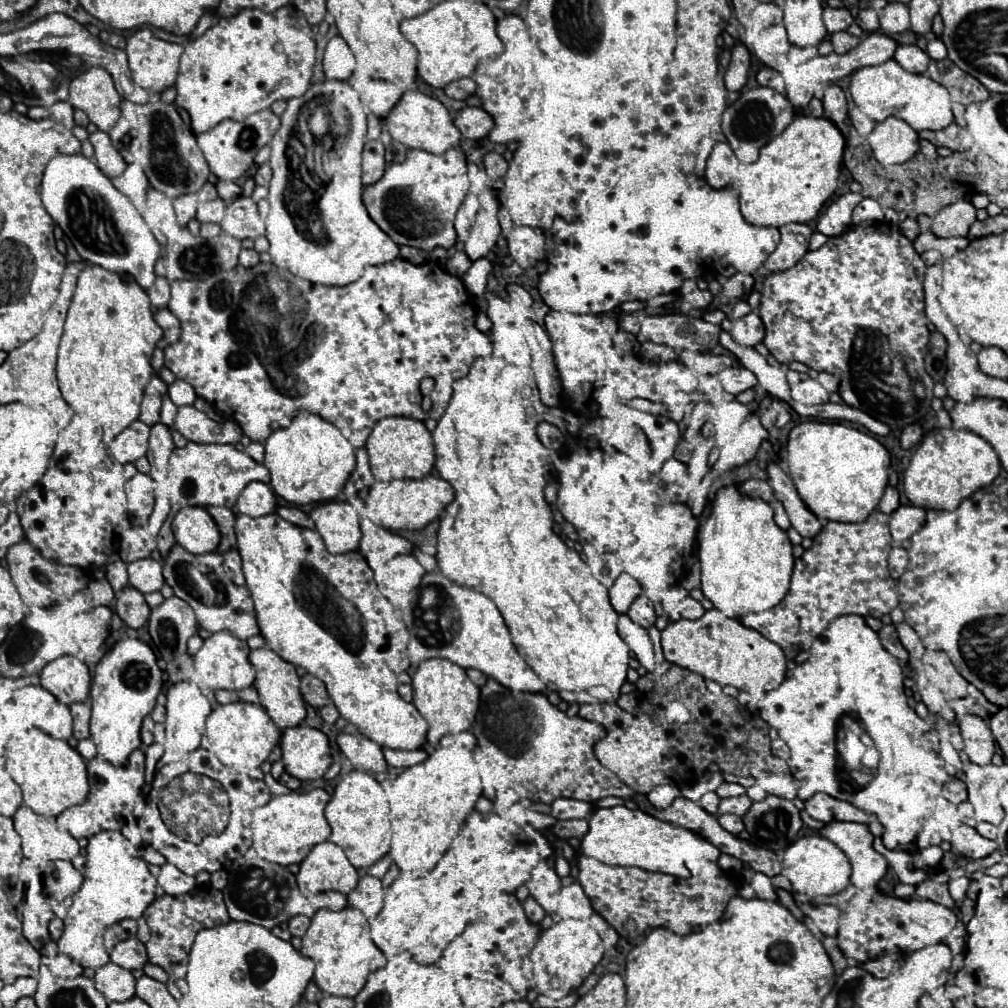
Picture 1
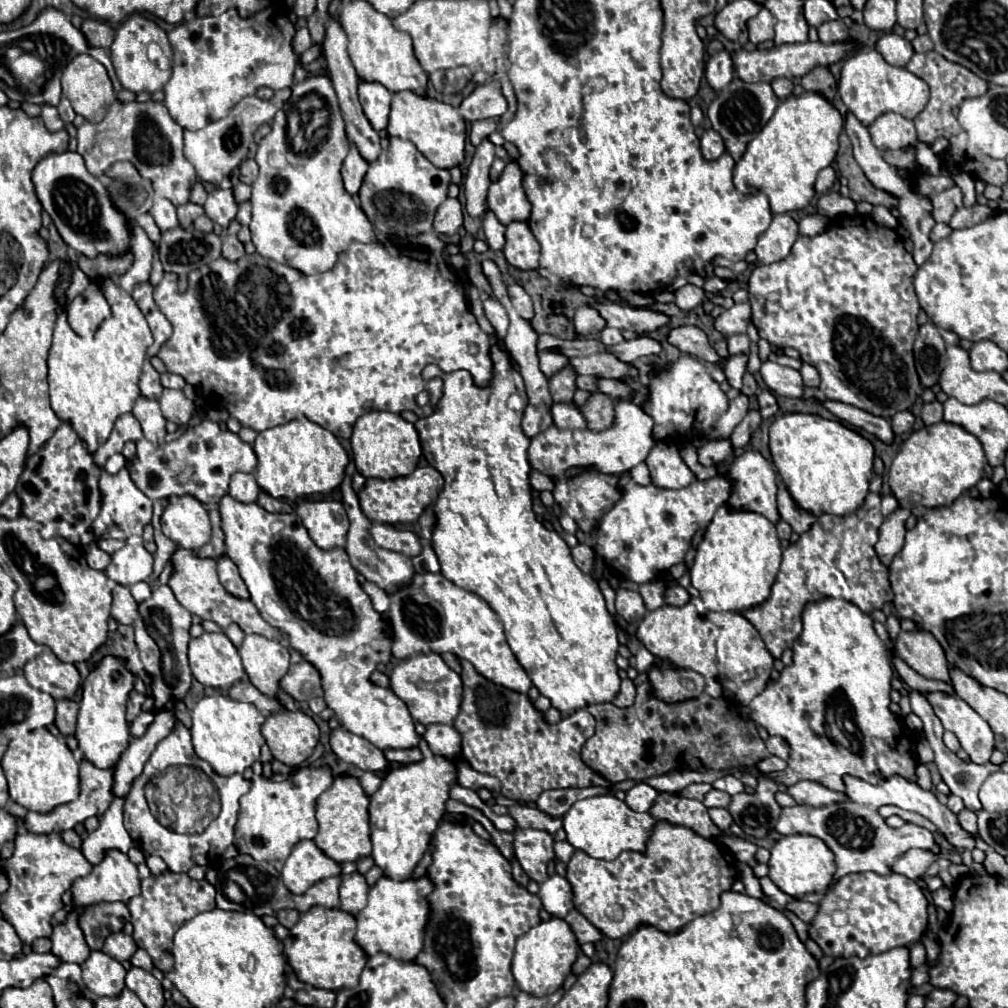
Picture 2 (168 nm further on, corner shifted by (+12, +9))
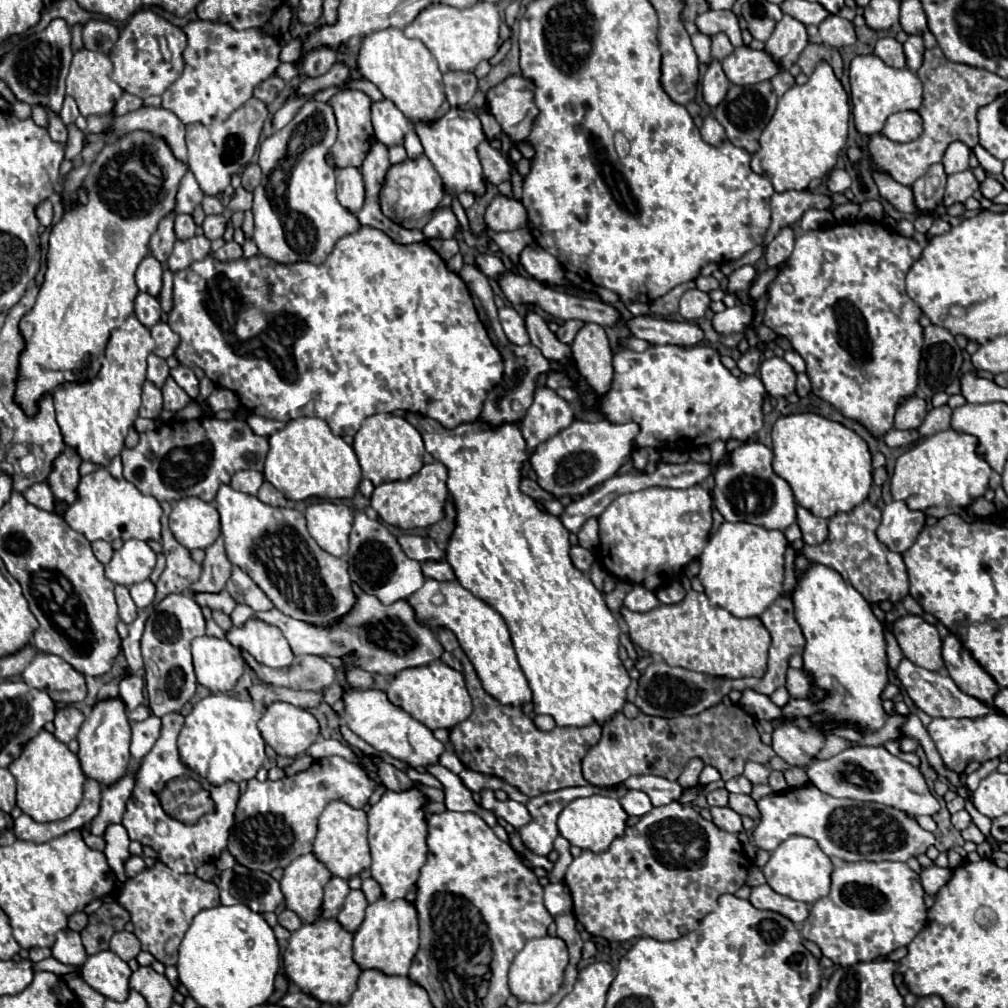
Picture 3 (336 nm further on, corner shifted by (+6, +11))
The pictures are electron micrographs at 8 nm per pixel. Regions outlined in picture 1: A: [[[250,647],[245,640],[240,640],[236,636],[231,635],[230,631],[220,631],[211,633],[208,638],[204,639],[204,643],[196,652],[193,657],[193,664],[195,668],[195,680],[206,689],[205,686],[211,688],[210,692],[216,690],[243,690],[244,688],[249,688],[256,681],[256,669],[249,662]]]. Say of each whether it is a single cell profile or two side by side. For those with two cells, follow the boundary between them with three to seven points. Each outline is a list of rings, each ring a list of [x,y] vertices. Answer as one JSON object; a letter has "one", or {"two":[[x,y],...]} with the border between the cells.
{"A":"one"}

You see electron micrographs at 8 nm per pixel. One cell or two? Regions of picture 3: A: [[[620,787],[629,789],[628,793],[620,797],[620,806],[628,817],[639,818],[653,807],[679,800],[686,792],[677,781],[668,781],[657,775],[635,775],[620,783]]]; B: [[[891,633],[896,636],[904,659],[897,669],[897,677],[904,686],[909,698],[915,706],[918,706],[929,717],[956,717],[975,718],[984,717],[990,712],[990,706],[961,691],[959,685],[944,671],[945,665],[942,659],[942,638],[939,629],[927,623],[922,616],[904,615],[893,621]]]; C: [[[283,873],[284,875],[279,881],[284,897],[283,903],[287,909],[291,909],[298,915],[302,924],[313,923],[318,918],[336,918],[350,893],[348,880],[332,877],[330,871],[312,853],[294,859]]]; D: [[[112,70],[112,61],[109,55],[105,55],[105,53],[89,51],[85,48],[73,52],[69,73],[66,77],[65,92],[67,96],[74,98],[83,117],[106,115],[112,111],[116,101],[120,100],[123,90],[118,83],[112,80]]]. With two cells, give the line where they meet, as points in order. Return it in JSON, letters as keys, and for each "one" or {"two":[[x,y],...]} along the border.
{"A":{"two":[[629,789],[641,790],[649,798],[653,806]]},"B":{"two":[[904,658],[923,668],[943,671]]},"C":{"two":[[332,877],[323,887],[320,905],[321,917]]},"D":"one"}

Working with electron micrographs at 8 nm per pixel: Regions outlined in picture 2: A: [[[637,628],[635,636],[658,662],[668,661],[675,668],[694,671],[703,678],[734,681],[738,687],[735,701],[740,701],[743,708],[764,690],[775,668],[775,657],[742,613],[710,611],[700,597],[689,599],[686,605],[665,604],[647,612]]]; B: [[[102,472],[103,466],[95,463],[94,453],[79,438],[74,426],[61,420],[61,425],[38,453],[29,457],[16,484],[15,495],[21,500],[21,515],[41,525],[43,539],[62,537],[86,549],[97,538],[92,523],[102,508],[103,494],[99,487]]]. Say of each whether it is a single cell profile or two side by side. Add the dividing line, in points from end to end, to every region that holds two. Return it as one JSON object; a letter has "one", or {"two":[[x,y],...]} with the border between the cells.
{"A":"one","B":"one"}

